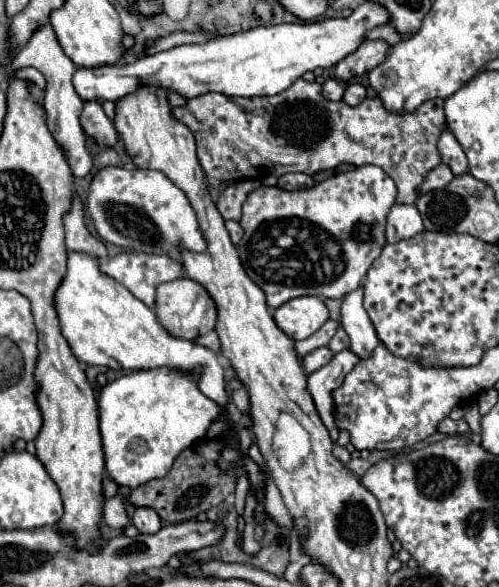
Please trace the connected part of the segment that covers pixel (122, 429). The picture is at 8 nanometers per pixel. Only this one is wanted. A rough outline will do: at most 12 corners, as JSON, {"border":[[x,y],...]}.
{"border":[[193,370],[99,392],[107,476],[163,478],[225,412]]}

